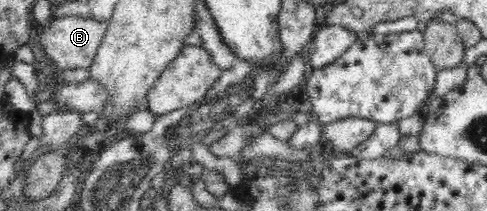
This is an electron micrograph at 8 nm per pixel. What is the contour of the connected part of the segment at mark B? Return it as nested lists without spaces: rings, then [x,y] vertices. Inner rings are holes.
[[[67,16],[51,19],[47,25],[42,25],[42,31],[39,34],[40,42],[45,46],[45,52],[52,58],[60,71],[88,69],[94,62],[108,25],[108,20],[94,20],[92,17]]]

